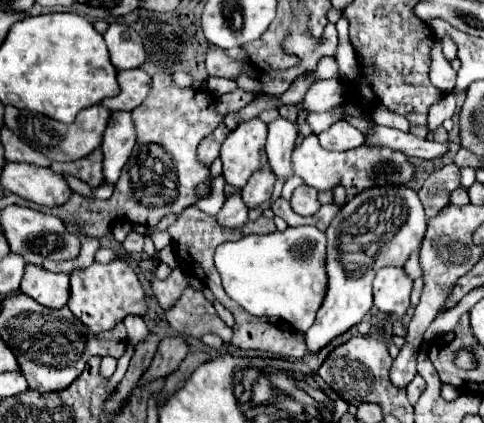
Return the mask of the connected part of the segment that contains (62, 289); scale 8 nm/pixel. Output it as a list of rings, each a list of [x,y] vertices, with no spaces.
[[[26,264],[20,290],[48,308],[62,308],[68,302],[68,276],[50,272],[42,266]]]

